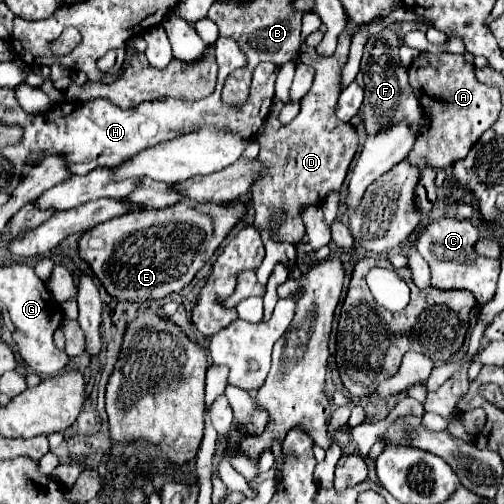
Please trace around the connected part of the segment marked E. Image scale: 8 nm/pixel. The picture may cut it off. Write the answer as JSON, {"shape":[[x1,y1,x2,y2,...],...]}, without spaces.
{"shape":[[179,201,165,209,133,211,83,233,77,251,117,301,159,301,191,283,243,213,245,207,239,201,229,205]]}

